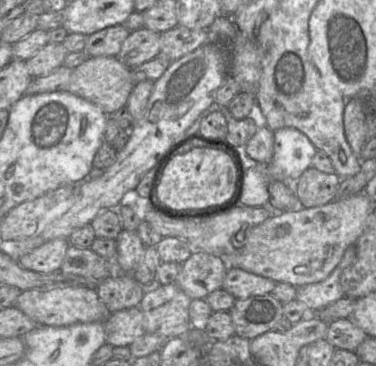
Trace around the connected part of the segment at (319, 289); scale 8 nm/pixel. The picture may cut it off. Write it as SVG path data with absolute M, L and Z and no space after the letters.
M351 245L346 249L339 264L326 279L296 287L296 299L306 305L308 312L318 312L342 298L344 294L340 285L340 276L343 270L354 262L355 257L356 247Z

